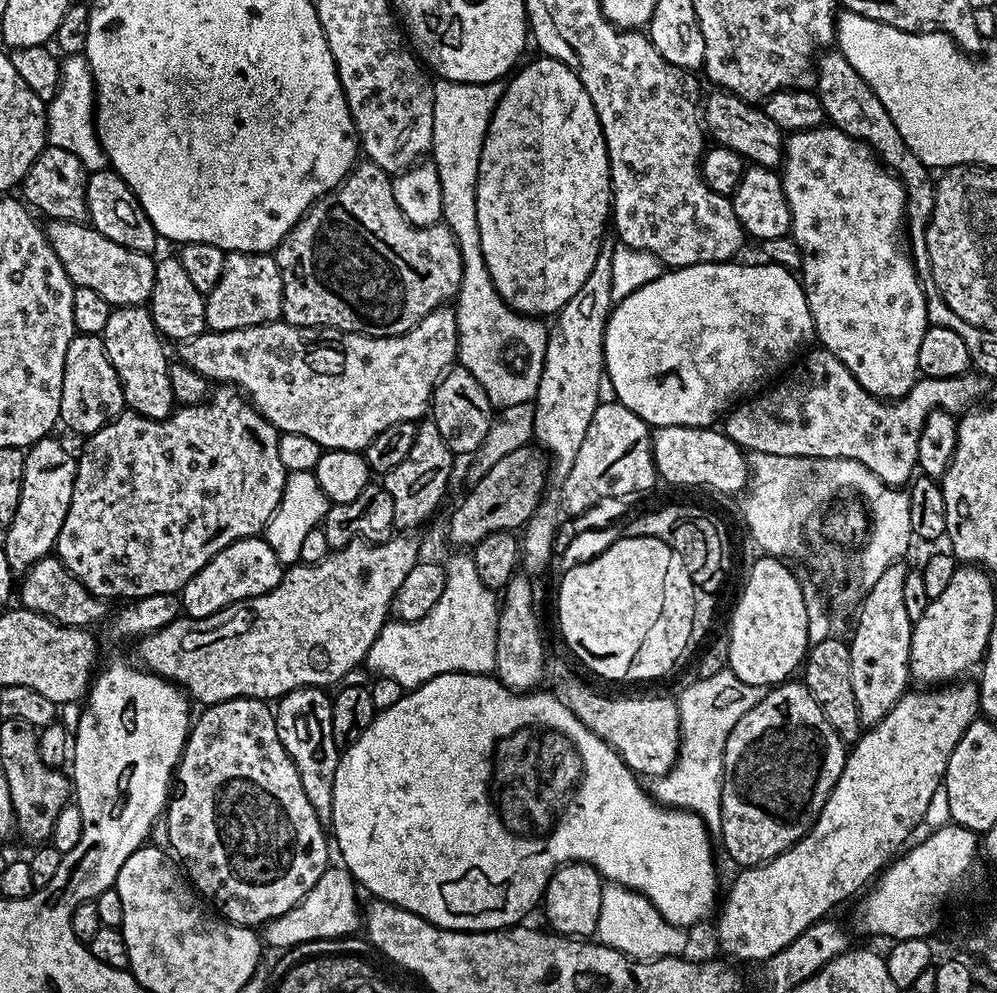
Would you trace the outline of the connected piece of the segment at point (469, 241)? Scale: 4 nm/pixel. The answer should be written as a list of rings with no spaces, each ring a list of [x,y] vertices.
[[[437,79],[432,86],[434,130],[430,149],[431,163],[435,164],[438,180],[442,182],[443,223],[454,234],[462,254],[462,282],[454,297],[458,360],[463,368],[474,374],[474,378],[478,378],[497,409],[535,401],[549,334],[549,329],[543,328],[539,319],[509,306],[494,286],[482,258],[476,201],[478,166],[492,115],[504,96],[505,87],[503,79],[485,84],[459,84]]]

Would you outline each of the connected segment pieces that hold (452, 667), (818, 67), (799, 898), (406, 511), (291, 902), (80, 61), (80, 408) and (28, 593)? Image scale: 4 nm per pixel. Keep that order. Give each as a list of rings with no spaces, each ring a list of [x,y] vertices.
[[[471,555],[456,556],[446,564],[446,590],[442,590],[442,598],[438,598],[434,610],[426,614],[418,622],[389,622],[374,638],[374,646],[368,651],[367,667],[373,668],[376,676],[394,678],[405,690],[411,690],[420,684],[430,682],[430,678],[438,678],[438,674],[451,672],[478,672],[492,674],[496,671],[495,640],[499,624],[498,596],[493,589],[478,578],[478,570],[474,566]]]
[[[838,50],[825,51],[815,61],[814,91],[822,102],[825,117],[830,121],[831,127],[850,134],[850,138],[861,140],[866,147],[875,152],[881,164],[891,169],[903,181],[907,194],[906,226],[912,236],[910,252],[917,274],[924,274],[930,265],[925,234],[936,201],[935,179],[930,178],[931,171],[918,159],[914,150],[906,146],[902,134],[898,134],[898,126],[894,126],[894,118],[886,114],[886,106],[882,106],[878,94],[874,94],[866,78],[862,78],[862,74],[858,74],[858,70],[854,70],[854,66],[850,66],[848,59]]]
[[[952,682],[947,686],[916,690],[920,692],[905,692],[882,722],[871,725],[851,745],[844,757],[842,774],[807,834],[767,864],[748,866],[741,871],[744,873],[733,882],[724,909],[723,904],[719,909],[720,921],[716,924],[721,950],[733,956],[728,958],[733,961],[769,960],[778,950],[790,946],[802,930],[825,919],[831,908],[850,899],[856,891],[859,893],[897,855],[896,847],[907,845],[913,839],[912,831],[923,822],[936,792],[938,796],[941,791],[954,746],[958,746],[962,734],[966,734],[973,720],[981,715],[979,687],[975,683],[964,683]]]
[[[431,418],[425,419],[417,427],[414,446],[410,446],[410,454],[406,454],[406,458],[402,458],[402,462],[398,462],[394,470],[383,473],[382,476],[384,489],[392,499],[390,519],[400,527],[397,529],[412,530],[408,528],[416,528],[419,524],[426,523],[435,514],[436,507],[443,502],[444,495],[448,492],[452,463],[454,463],[452,451],[450,446],[446,446],[446,442],[442,442],[438,426]]]
[[[234,698],[207,705],[201,712],[204,713],[201,716],[197,715],[191,725],[188,741],[184,743],[184,752],[180,756],[179,765],[174,773],[175,795],[169,799],[166,809],[169,844],[167,847],[171,849],[175,859],[182,865],[182,871],[188,877],[192,887],[205,897],[212,896],[211,903],[223,919],[229,920],[231,924],[241,924],[243,928],[259,929],[269,920],[286,914],[286,910],[290,910],[298,902],[302,902],[302,898],[311,890],[314,882],[318,882],[318,878],[322,878],[322,874],[330,866],[330,860],[328,860],[330,836],[325,825],[320,823],[318,814],[314,814],[314,806],[306,798],[306,790],[302,790],[302,778],[298,778],[298,770],[294,766],[290,754],[286,754],[286,746],[282,746],[282,742],[278,738],[276,713],[265,701]]]
[[[64,56],[60,66],[60,89],[46,104],[46,140],[53,148],[70,150],[88,172],[105,167],[106,157],[96,137],[96,83],[88,65],[88,57]]]
[[[76,335],[66,350],[59,423],[87,438],[116,419],[125,408],[124,387],[106,354],[103,339],[100,336]]]
[[[55,554],[42,558],[34,566],[30,566],[30,570],[23,573],[21,580],[24,581],[21,584],[19,581],[18,584],[19,603],[59,624],[71,628],[88,628],[95,620],[109,615],[108,608],[104,605],[107,603],[101,597],[94,595],[86,586],[82,586],[82,582],[74,578],[74,574]]]

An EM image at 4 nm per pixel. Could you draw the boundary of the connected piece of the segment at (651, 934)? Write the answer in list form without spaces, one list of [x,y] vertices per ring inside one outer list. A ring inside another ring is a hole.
[[[605,883],[602,890],[601,913],[596,927],[597,939],[610,948],[631,956],[633,959],[660,959],[664,956],[680,956],[688,944],[688,934],[685,929],[675,927],[666,922],[663,915],[656,911],[652,904],[647,903],[644,896],[630,888],[623,888],[621,884]]]

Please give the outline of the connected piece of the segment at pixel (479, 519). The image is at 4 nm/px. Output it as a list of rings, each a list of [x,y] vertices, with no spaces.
[[[529,442],[518,450],[510,450],[506,458],[498,458],[475,483],[448,520],[448,536],[456,544],[474,546],[486,534],[523,529],[545,499],[544,487],[550,484],[550,461],[543,448]]]

